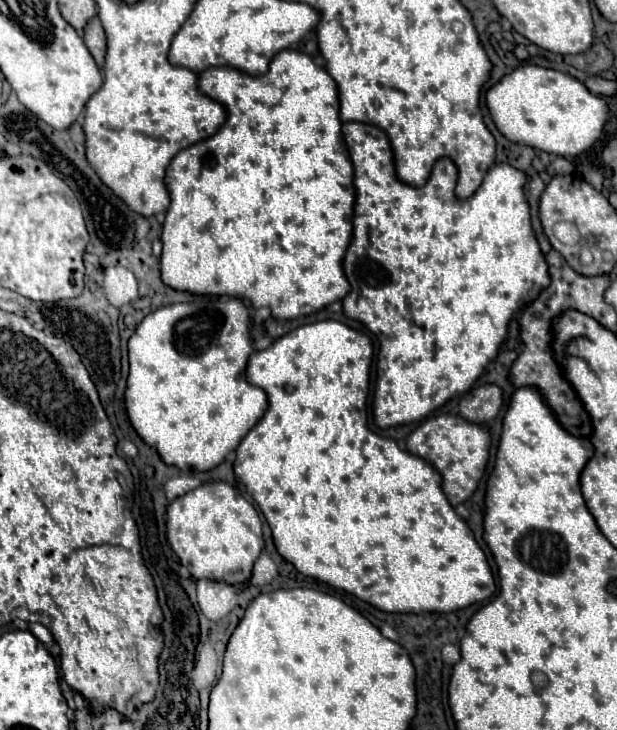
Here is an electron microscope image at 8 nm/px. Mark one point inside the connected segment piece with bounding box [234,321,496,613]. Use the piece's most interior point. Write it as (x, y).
(348, 507)

